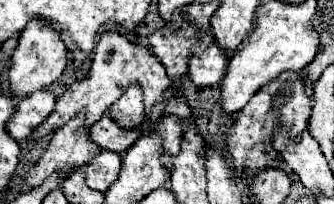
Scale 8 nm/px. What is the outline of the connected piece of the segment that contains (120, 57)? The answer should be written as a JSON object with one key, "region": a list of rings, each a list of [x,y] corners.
{"region":[[[109,30],[101,36],[101,40],[97,44],[95,58],[93,58],[91,70],[89,70],[89,78],[71,84],[67,88],[67,92],[57,98],[55,110],[49,114],[49,118],[45,122],[41,122],[39,128],[35,128],[33,136],[29,136],[27,142],[21,142],[21,148],[29,148],[39,138],[53,134],[57,128],[65,126],[77,112],[85,112],[85,120],[89,120],[89,126],[91,126],[93,122],[97,122],[109,110],[109,106],[115,100],[119,100],[125,94],[125,88],[129,88],[129,84],[139,84],[141,86],[145,116],[149,116],[149,112],[155,104],[165,100],[163,94],[171,88],[171,80],[169,80],[163,64],[145,46],[133,44],[133,42],[127,40],[127,36],[117,34],[115,30]]]}

